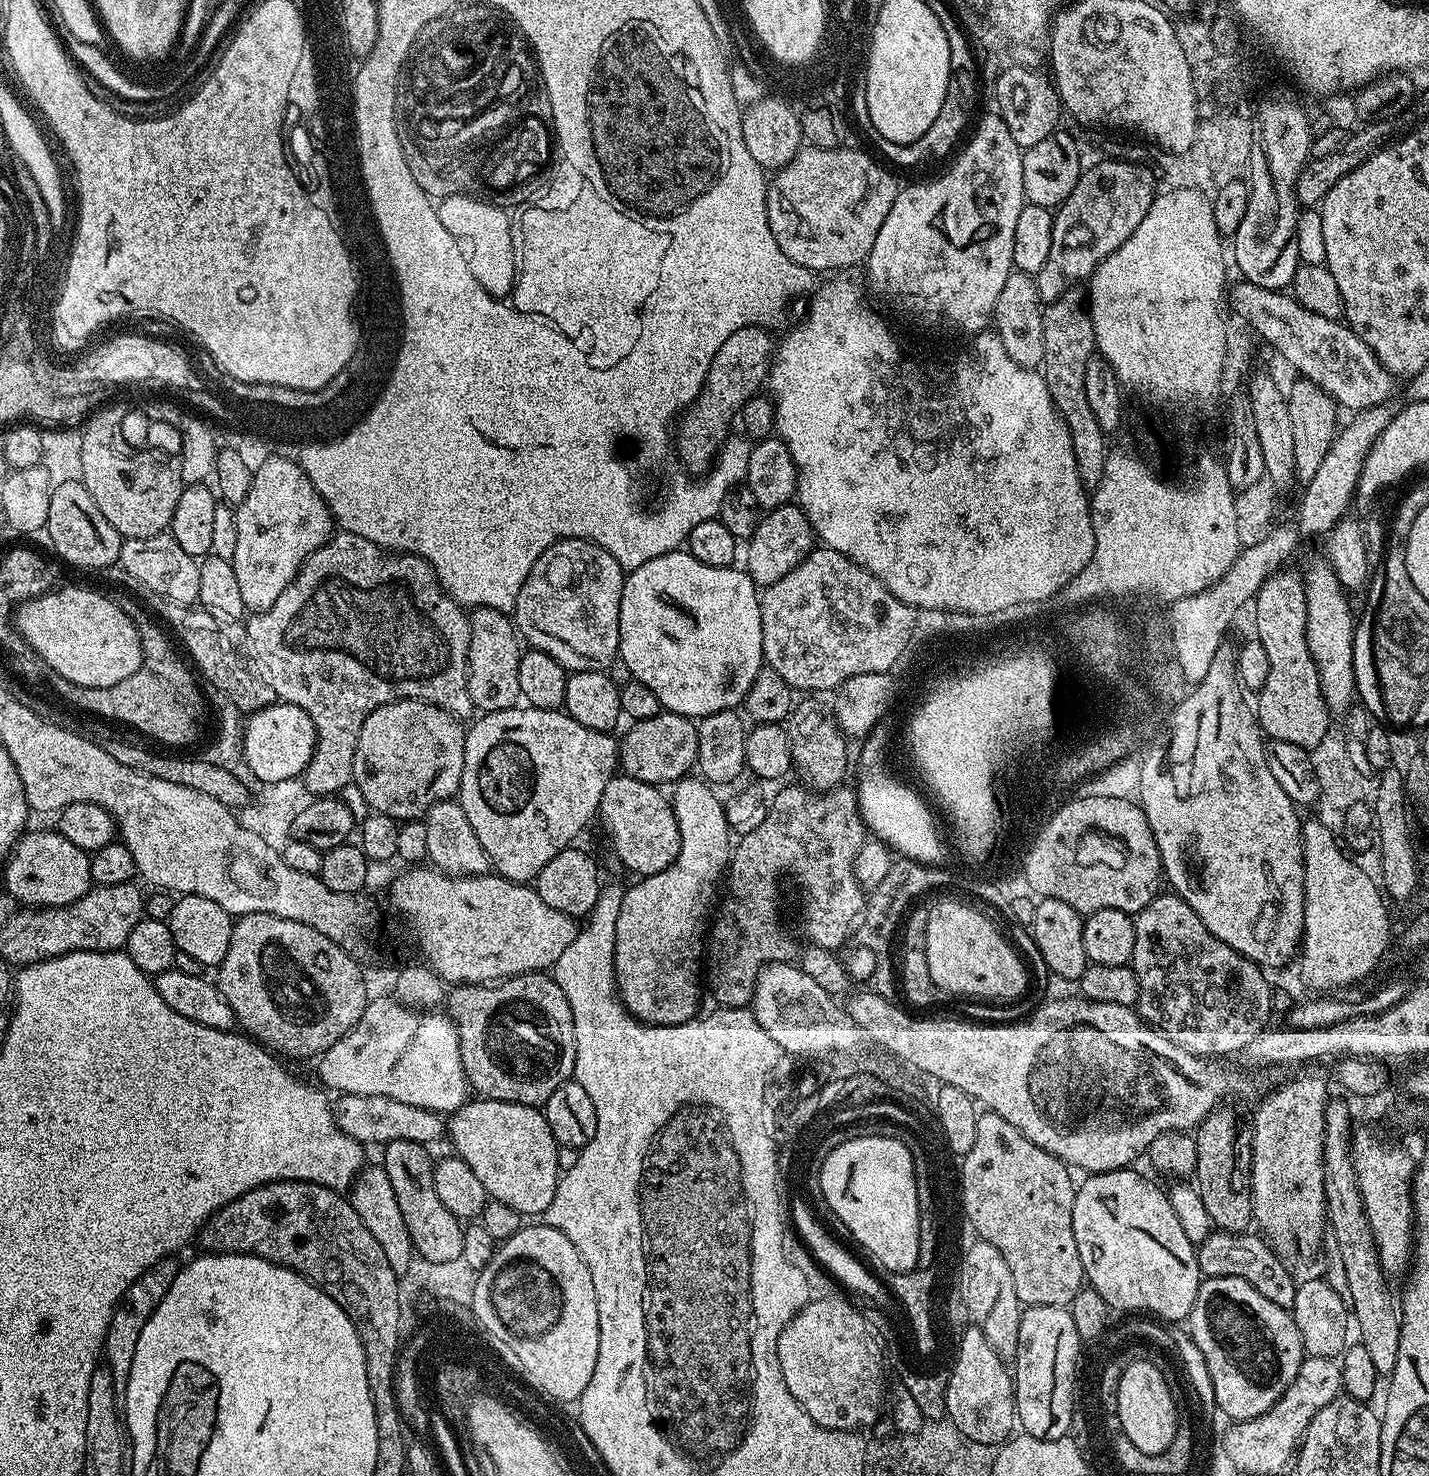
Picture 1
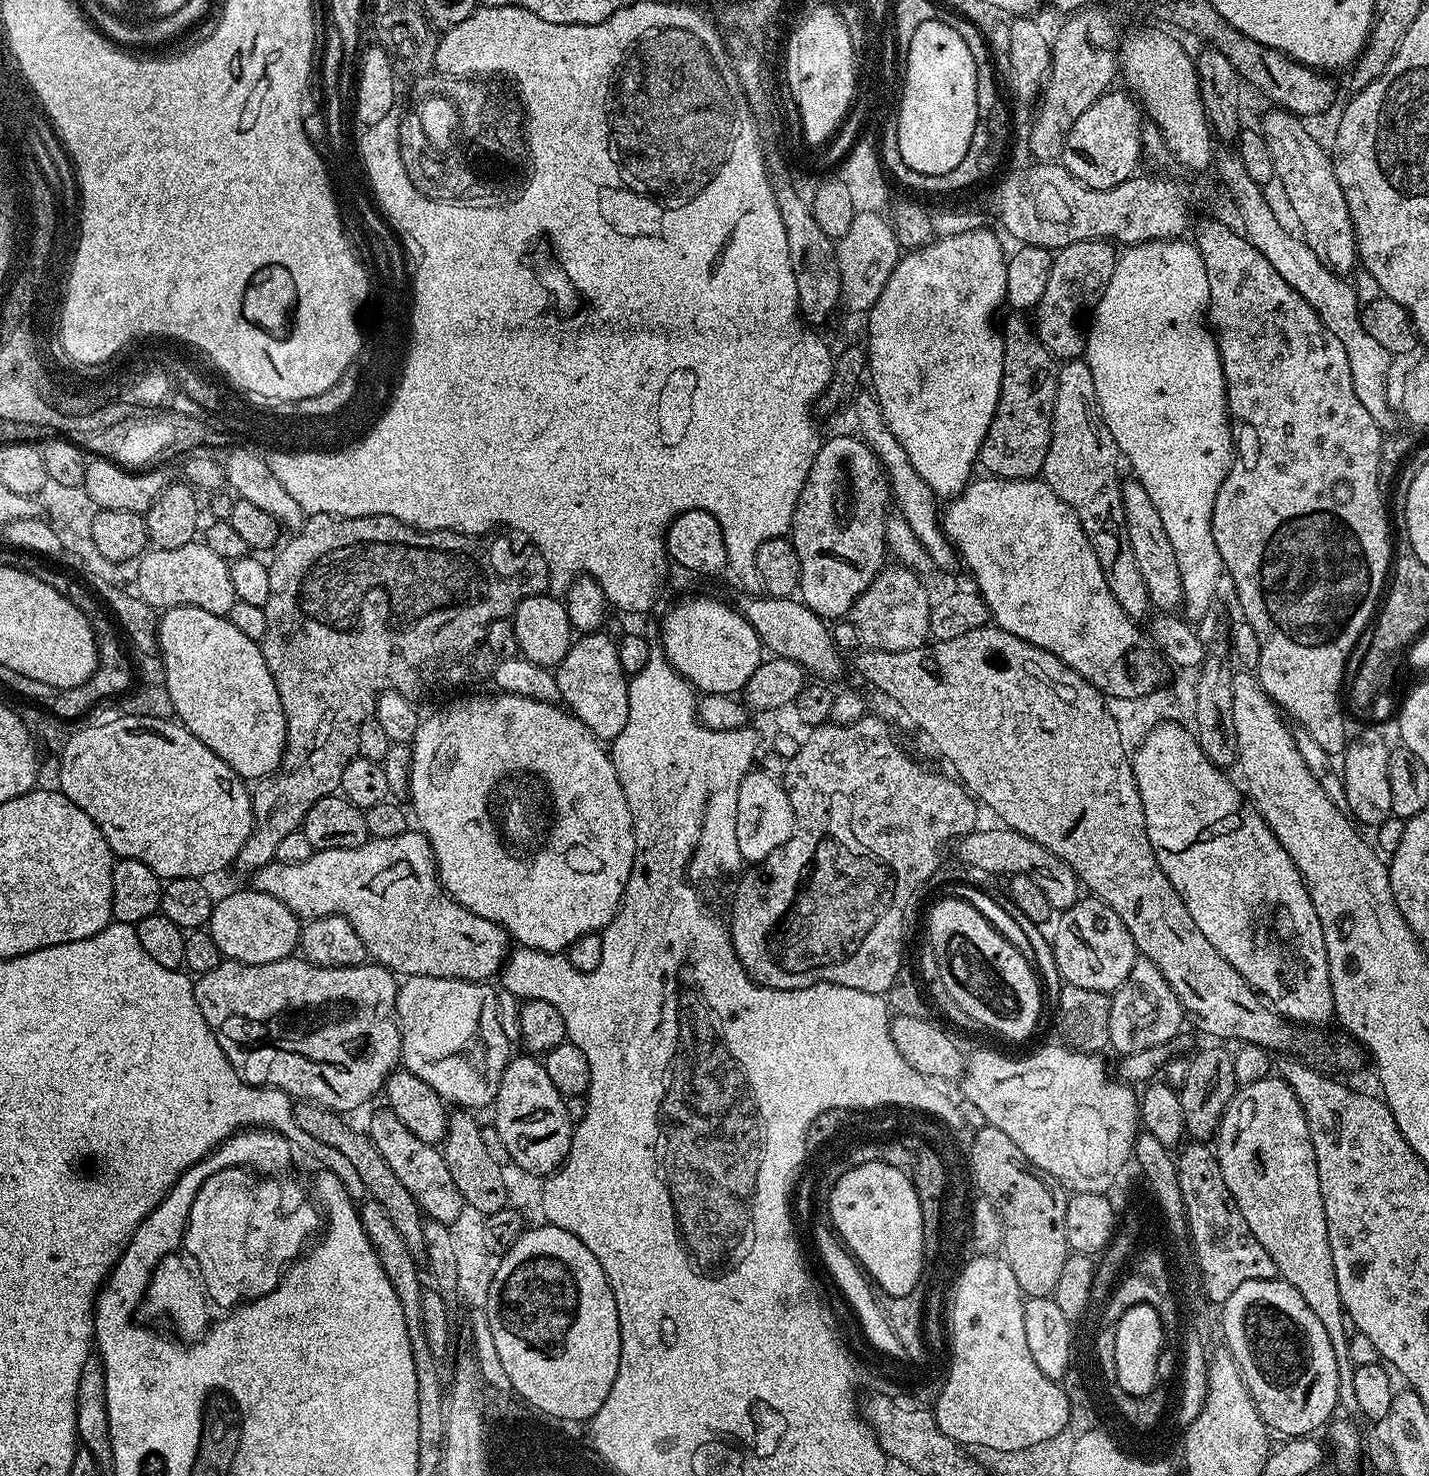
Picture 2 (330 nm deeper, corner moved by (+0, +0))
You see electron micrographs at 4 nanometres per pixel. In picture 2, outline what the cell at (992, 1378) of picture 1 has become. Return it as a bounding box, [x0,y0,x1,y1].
[934,1260,1067,1448]

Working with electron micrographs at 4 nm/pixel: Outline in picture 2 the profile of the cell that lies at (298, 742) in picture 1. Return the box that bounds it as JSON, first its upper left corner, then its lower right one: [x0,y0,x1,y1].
[158,606,286,782]

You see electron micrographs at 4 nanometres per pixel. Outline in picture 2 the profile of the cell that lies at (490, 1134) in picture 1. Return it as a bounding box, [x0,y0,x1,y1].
[494,1054,574,1178]

